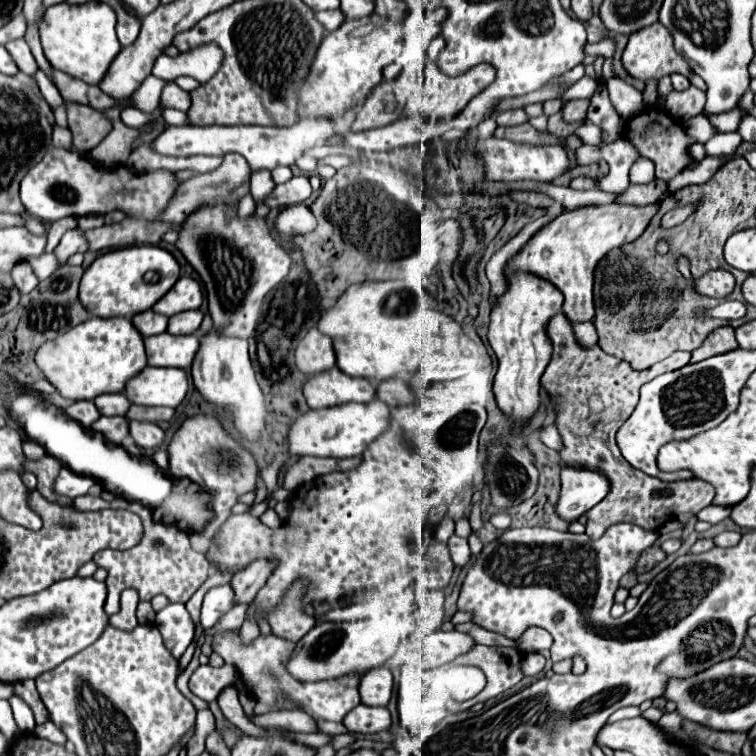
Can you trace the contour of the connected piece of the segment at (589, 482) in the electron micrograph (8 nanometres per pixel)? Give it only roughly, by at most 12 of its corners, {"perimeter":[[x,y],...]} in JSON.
{"perimeter":[[563,468],[557,516],[575,522],[609,492],[603,474]]}

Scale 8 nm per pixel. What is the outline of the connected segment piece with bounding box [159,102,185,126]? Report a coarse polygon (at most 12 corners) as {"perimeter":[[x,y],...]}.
{"perimeter":[[161,102],[161,118],[165,118],[169,126],[185,124],[185,112],[175,108],[163,108]]}

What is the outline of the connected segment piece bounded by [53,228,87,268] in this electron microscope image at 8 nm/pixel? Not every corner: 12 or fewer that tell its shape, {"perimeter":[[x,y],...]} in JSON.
{"perimeter":[[81,228],[67,230],[53,250],[59,268],[75,252],[87,252]]}

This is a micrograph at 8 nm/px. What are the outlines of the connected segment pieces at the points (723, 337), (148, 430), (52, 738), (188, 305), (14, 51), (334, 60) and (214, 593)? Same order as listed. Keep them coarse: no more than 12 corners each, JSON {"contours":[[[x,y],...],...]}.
{"contours":[[[717,328],[707,336],[691,362],[701,362],[735,350],[735,330]],[[129,420],[137,446],[153,450],[163,430],[153,422]],[[51,722],[35,728],[39,738],[65,744],[65,734]],[[193,278],[177,284],[153,306],[169,318],[197,310],[201,284]],[[23,38],[5,48],[19,72],[33,76],[37,62]],[[385,16],[329,32],[299,94],[299,118],[337,118],[403,50]],[[229,584],[207,590],[201,624],[209,630],[233,604]]]}

